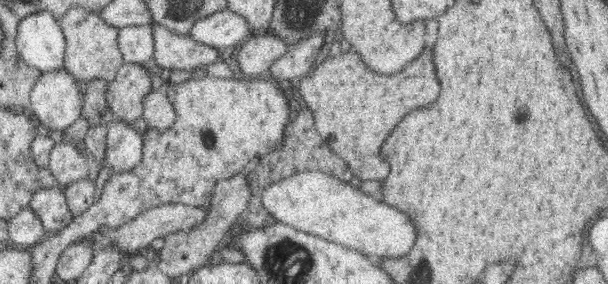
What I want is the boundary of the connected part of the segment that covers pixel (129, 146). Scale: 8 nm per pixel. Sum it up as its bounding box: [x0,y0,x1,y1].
[100,120,144,174]

